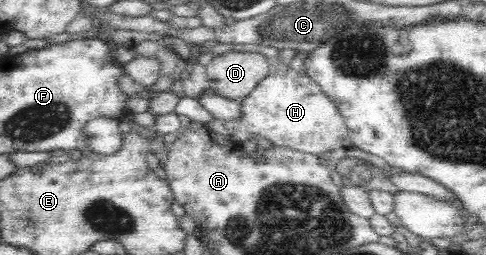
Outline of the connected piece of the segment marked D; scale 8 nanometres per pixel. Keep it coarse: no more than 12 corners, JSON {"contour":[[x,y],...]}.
{"contour":[[258,52],[216,56],[213,95],[242,103],[268,76]]}

